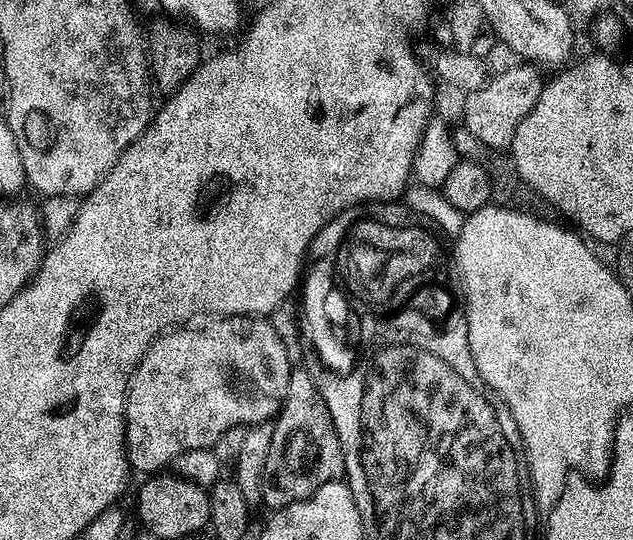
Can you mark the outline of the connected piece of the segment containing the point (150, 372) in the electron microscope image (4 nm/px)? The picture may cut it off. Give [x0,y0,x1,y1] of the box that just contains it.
[127,315,292,475]

